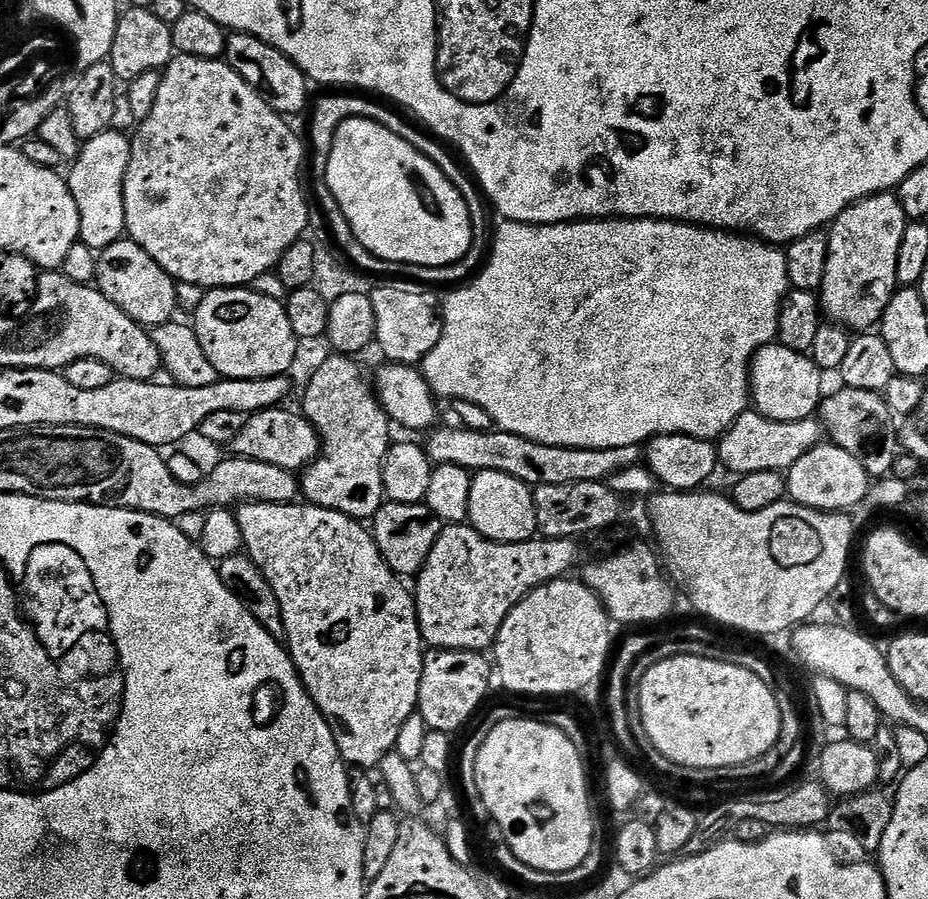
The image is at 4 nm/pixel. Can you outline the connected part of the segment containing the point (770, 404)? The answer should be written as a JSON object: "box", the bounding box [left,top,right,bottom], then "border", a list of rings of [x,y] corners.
{"box":[750,342,825,422],"border":[[[773,342],[756,351],[750,365],[750,400],[755,411],[778,422],[810,420],[817,415],[824,389],[825,373],[811,355]]]}

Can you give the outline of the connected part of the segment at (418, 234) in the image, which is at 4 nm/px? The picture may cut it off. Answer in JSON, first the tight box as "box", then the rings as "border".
{"box":[323,116,472,266],"border":[[[348,116],[340,123],[328,146],[328,169],[323,177],[327,191],[338,198],[338,206],[342,206],[342,214],[346,214],[358,242],[378,258],[395,264],[450,266],[461,260],[472,245],[468,204],[435,162],[403,140],[399,132],[388,128],[379,119],[367,116]]]}

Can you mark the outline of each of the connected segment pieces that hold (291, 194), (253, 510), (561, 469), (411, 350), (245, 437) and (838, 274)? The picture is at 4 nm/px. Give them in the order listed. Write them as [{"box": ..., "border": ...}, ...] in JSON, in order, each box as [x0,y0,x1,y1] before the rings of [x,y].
[{"box":[124,55,308,290],"border":[[[173,55],[169,64],[160,72],[158,96],[154,98],[154,108],[150,110],[150,116],[145,120],[139,121],[130,136],[132,141],[132,153],[130,154],[130,166],[126,170],[126,178],[124,179],[124,205],[126,206],[127,235],[138,246],[142,246],[146,250],[146,254],[150,254],[150,258],[154,258],[154,262],[158,262],[158,266],[162,266],[162,270],[166,270],[166,274],[170,274],[172,279],[180,284],[193,284],[205,290],[211,290],[213,288],[242,288],[251,286],[254,282],[254,278],[258,278],[258,274],[266,274],[267,272],[273,271],[281,258],[283,258],[283,255],[286,254],[295,243],[298,243],[302,239],[306,233],[304,231],[308,228],[308,200],[304,197],[303,190],[300,189],[300,171],[302,171],[303,168],[305,171],[306,168],[306,144],[301,137],[301,141],[296,137],[295,130],[287,123],[291,124],[281,113],[275,112],[275,110],[262,99],[260,92],[254,90],[254,86],[247,84],[247,82],[223,59],[207,60],[206,58],[194,58],[193,56]]]},{"box":[235,502,426,770],"border":[[[245,502],[235,509],[236,521],[240,524],[242,538],[244,539],[243,551],[262,570],[262,574],[274,590],[278,598],[278,606],[282,606],[282,622],[286,626],[286,647],[289,656],[300,672],[302,682],[307,686],[313,702],[318,710],[328,720],[340,757],[345,764],[355,766],[360,770],[372,770],[379,765],[380,760],[388,752],[393,751],[398,742],[398,734],[406,723],[406,718],[417,715],[420,703],[420,683],[426,645],[424,636],[420,633],[420,623],[416,613],[416,598],[403,579],[390,570],[390,566],[382,558],[372,533],[359,520],[352,520],[346,514],[335,512],[329,508],[319,508],[316,504],[307,502],[293,502],[290,504],[261,504],[259,502]]]},{"box":[426,426,641,486],"border":[[[463,426],[440,428],[427,433],[426,451],[433,465],[462,466],[475,474],[482,470],[498,470],[518,478],[529,486],[566,486],[570,482],[607,482],[616,472],[641,463],[641,445],[614,446],[606,450],[582,450],[570,446],[546,446],[518,434],[493,430],[479,432]]]},{"box":[370,282,444,365],"border":[[[384,282],[381,288],[373,287],[370,295],[374,306],[376,318],[376,339],[375,343],[380,344],[384,351],[384,360],[394,364],[419,365],[438,346],[438,338],[442,338],[444,329],[444,317],[442,315],[442,300],[435,291],[419,286],[405,286],[400,282]]]},{"box":[230,406,322,473],"border":[[[288,406],[263,408],[245,419],[244,428],[230,446],[237,457],[282,466],[282,470],[299,473],[308,467],[322,451],[322,437],[316,427],[299,411],[291,412]]]},{"box":[818,191,910,334],"border":[[[895,191],[875,192],[872,196],[868,196],[864,200],[859,200],[856,204],[851,204],[838,219],[832,221],[830,227],[827,229],[828,241],[830,242],[830,254],[826,258],[826,278],[822,278],[822,286],[818,293],[823,315],[827,317],[827,319],[829,316],[834,323],[841,324],[844,328],[853,328],[853,333],[856,334],[867,333],[879,325],[880,319],[884,317],[884,311],[890,302],[890,298],[898,289],[896,283],[896,275],[898,274],[898,246],[902,246],[902,234],[906,234],[909,223],[910,221],[906,210],[902,210],[902,202]]]}]

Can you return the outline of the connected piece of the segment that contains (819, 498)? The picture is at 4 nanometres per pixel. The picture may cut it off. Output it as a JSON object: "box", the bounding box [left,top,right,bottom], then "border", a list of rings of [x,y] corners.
{"box":[788,442,870,512],"border":[[[821,442],[810,454],[802,454],[798,462],[789,468],[788,496],[791,503],[801,504],[807,508],[817,508],[819,512],[848,512],[863,505],[870,491],[870,477],[862,462],[854,458],[838,445],[831,442]]]}

